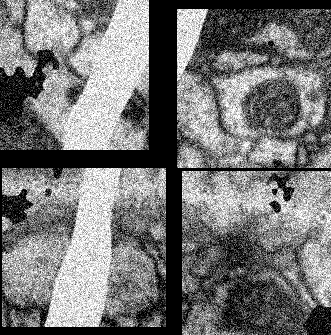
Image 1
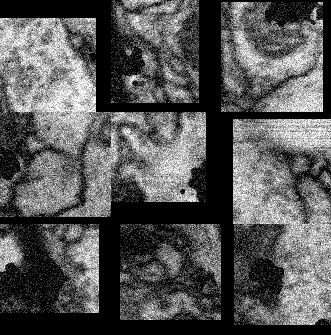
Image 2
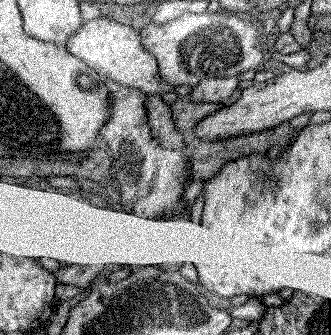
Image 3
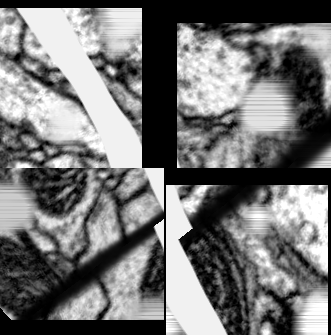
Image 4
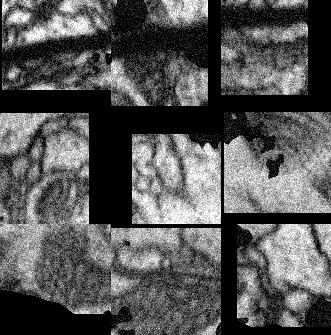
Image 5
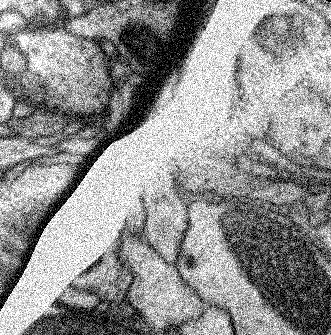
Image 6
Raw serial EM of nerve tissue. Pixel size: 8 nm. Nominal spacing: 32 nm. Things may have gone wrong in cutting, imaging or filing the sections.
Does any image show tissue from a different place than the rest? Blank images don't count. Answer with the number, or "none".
none

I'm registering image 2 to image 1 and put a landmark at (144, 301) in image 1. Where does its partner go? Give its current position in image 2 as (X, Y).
(272, 152)

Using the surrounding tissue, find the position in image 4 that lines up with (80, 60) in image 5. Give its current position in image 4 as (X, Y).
(188, 123)

